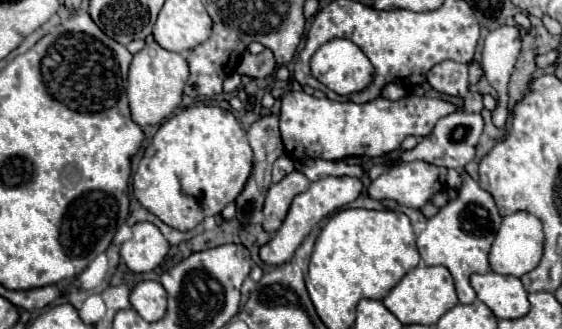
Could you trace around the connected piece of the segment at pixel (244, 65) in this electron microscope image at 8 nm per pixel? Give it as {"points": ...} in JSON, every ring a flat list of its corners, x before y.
{"points":[[265,49,259,55,253,55,249,51,243,51,241,61,239,61,239,67,237,67,237,73,239,75,253,77,253,79,263,79,263,77,271,75,275,71,275,67,277,67,277,63,275,63,273,53,269,49]]}

